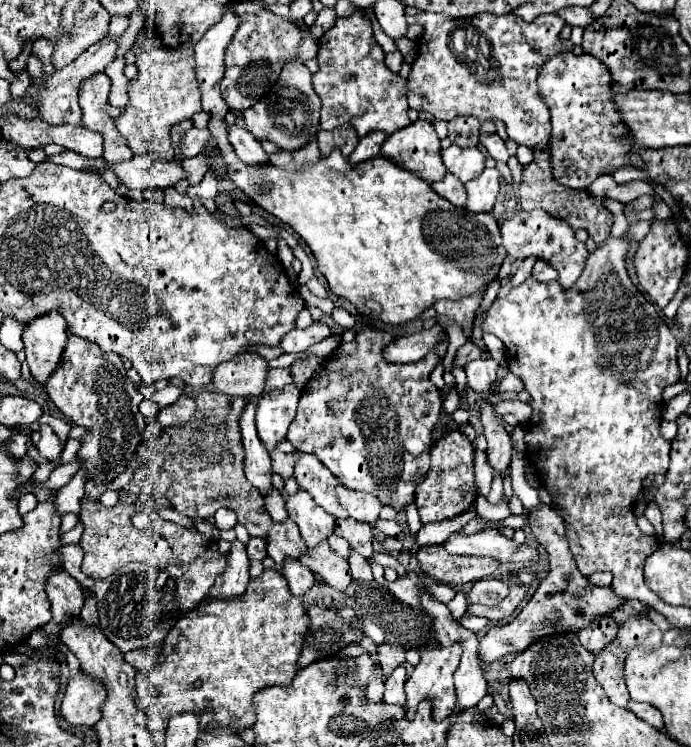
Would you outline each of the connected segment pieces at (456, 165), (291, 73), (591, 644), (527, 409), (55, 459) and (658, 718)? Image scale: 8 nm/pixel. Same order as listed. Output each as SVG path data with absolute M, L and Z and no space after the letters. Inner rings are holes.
M450 145L448 149L442 151L442 163L444 167L456 175L462 183L474 179L484 171L484 153L478 147L458 147Z
M302 23L300 29L304 33L304 39L300 41L296 59L290 61L282 71L282 73L288 73L288 91L286 93L276 93L276 97L272 97L270 101L268 99L258 101L254 107L244 111L246 129L254 137L262 137L262 139L272 141L282 151L296 151L296 149L306 147L310 143L310 139L318 133L318 127L320 127L320 97L312 89L312 73L304 65L304 61L316 57L318 43L310 35L308 25Z
M596 619L596 623L592 623L590 627L582 629L578 633L578 639L582 643L584 649L594 651L594 655L598 655L608 643L612 643L612 639L616 639L616 623L614 619Z
M506 399L506 401L496 403L496 413L498 415L511 413L516 416L519 423L528 423L532 415L532 408L527 403L522 403L522 401L508 401Z
M42 425L42 431L40 431L40 435L42 435L42 439L40 439L40 443L38 443L38 453L44 457L44 459L48 459L48 461L52 461L52 463L60 463L60 453L62 453L62 449L64 449L64 443L54 435L54 431L50 429L50 427L46 427L46 425Z
M630 701L626 705L628 711L634 711L634 715L638 719L644 719L648 725L656 727L656 729L662 729L662 715L660 711L656 711L656 707L652 707L650 703L638 703L638 701Z

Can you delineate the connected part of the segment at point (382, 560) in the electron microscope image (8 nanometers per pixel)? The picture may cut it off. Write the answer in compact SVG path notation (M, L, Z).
M388 553L373 554L371 559L379 565L382 565L382 567L391 567L396 570L398 578L401 578L406 573L404 566L398 561L398 559Z

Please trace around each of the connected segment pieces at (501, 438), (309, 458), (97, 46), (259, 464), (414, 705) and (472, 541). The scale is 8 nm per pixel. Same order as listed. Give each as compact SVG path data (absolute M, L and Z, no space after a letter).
M484 401L482 409L480 409L480 417L482 417L482 425L484 425L484 437L488 441L488 449L486 449L486 457L488 463L492 465L494 471L498 471L502 477L506 477L508 469L510 469L510 451L512 451L512 441L508 437L506 425L502 421L502 417L494 415L494 405L490 401Z
M300 453L296 469L294 469L294 479L304 491L308 491L312 495L312 499L324 511L328 511L336 519L346 519L348 517L348 513L342 509L342 505L336 499L338 481L314 455Z
M102 39L96 41L92 47L88 47L86 55L80 55L76 61L72 61L70 65L66 65L64 69L52 71L50 75L46 75L46 81L42 83L42 89L36 93L34 97L34 107L38 109L38 117L46 123L46 125L64 125L64 123L72 123L78 125L82 121L82 111L78 105L78 91L80 85L90 79L96 73L104 73L106 65L110 61L114 61L114 53L116 53L118 41L112 39Z
M252 399L240 419L240 431L242 431L242 443L244 443L244 473L246 479L266 497L272 489L272 461L270 453L264 451L264 445L258 439L256 427L254 427L254 411L256 411L256 399Z
M454 643L450 647L438 647L438 649L424 649L422 651L422 657L420 657L420 663L416 665L416 669L412 671L410 679L406 681L406 719L412 719L416 709L418 709L418 703L428 699L432 701L432 717L436 721L442 721L446 719L448 715L452 715L454 711L454 705L456 705L456 693L454 693L454 671L456 671L456 665L460 661L460 643Z
M488 529L474 535L452 535L444 543L448 553L460 553L460 555L482 555L498 559L500 563L520 563L524 567L532 567L540 561L538 549L532 549L528 545L518 545L514 539L504 537L496 529Z

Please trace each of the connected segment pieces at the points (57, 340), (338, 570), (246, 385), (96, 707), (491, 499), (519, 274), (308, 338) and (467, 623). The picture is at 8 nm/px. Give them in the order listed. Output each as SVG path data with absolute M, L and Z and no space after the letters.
M56 311L42 315L34 321L30 321L24 329L24 353L26 353L26 363L30 367L30 375L34 381L44 385L48 377L62 365L62 351L66 347L66 321L60 317Z
M320 543L314 551L302 555L300 563L306 565L310 571L320 573L328 581L328 585L332 585L332 589L336 589L340 593L344 593L346 587L352 583L348 561L338 557L328 547L328 543Z
M244 353L214 369L212 385L218 393L252 397L264 391L268 379L268 361L258 353Z
M80 671L80 675L70 679L66 685L60 715L72 727L90 727L100 719L100 707L104 699L104 687L94 683L90 677L84 677L84 673Z
M496 473L494 475L494 481L492 481L492 491L488 493L488 503L490 505L496 505L496 503L500 503L500 499L502 499L502 477Z
M528 257L520 267L518 267L518 271L514 273L514 277L512 279L508 279L504 285L502 285L502 289L498 291L498 295L500 297L504 297L506 293L508 293L508 289L510 287L516 287L516 285L520 285L528 275L530 275L530 269L532 269L532 265L534 265L534 261L536 261L536 257Z
M312 323L306 329L292 329L280 343L284 353L302 353L310 345L332 335L332 329L326 323Z
M464 615L462 619L456 619L460 625L464 625L466 629L470 629L470 631L480 631L480 629L484 629L490 621L488 619L484 619L484 617L472 617L472 615Z

